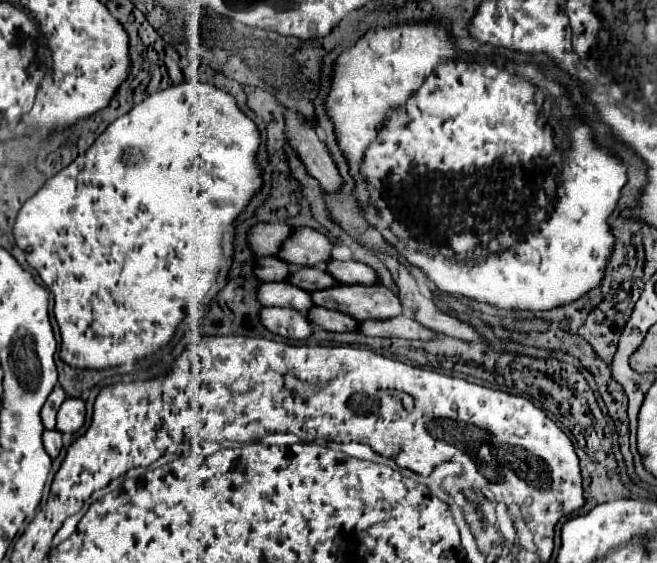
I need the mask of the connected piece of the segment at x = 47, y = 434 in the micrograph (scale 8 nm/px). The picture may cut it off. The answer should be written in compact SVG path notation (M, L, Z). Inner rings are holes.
M44 430L42 440L44 440L46 452L48 452L52 458L56 458L58 452L60 452L60 448L62 448L62 434L60 434L58 430Z

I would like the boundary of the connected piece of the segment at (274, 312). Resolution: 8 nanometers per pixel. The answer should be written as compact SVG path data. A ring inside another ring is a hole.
M262 308L260 322L272 334L290 340L306 340L312 334L308 318L294 308Z

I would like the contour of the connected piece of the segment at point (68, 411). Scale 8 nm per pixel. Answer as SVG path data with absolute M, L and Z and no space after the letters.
M66 398L64 404L58 410L58 418L56 418L56 428L60 432L76 432L78 428L82 428L84 424L84 402L80 398Z

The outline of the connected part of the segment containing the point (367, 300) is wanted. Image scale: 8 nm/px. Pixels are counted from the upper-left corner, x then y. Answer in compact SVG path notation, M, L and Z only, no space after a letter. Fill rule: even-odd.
M334 284L326 290L314 290L310 292L312 302L316 306L328 308L328 310L338 310L342 314L348 314L356 320L386 320L392 316L402 314L400 308L400 300L396 294L392 294L388 288L380 286L380 284L372 284L372 286L364 286L364 284Z

